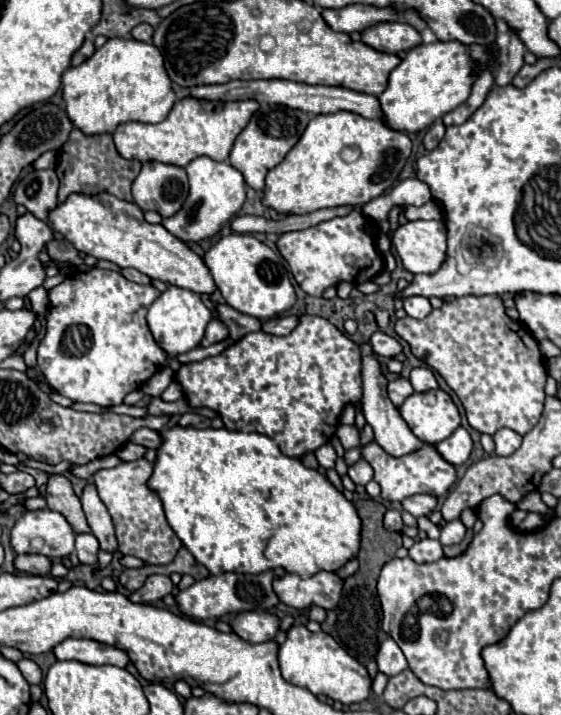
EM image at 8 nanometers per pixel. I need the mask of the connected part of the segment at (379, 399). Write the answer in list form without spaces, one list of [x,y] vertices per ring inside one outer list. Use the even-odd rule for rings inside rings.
[[[366,342],[360,346],[362,352],[362,384],[364,384],[364,396],[362,396],[362,412],[366,422],[372,426],[374,430],[374,440],[390,454],[390,456],[404,456],[406,452],[414,452],[414,448],[420,448],[422,442],[412,434],[412,430],[408,428],[408,424],[404,422],[404,418],[400,416],[398,408],[390,402],[388,398],[388,380],[380,368],[378,356],[374,354],[372,346]]]

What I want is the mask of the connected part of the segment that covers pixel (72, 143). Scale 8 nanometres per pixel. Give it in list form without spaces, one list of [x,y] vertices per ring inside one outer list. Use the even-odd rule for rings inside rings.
[[[74,128],[66,140],[66,144],[60,150],[60,160],[56,174],[60,178],[60,190],[58,190],[58,200],[66,200],[68,194],[72,192],[82,192],[82,194],[98,194],[108,190],[110,194],[122,198],[122,200],[132,200],[130,194],[130,184],[134,182],[134,176],[140,172],[140,162],[138,160],[126,160],[118,154],[112,142],[112,134],[92,134],[86,136],[78,128]]]

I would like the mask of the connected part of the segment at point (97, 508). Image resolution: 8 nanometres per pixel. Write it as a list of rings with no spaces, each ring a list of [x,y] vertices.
[[[88,484],[84,488],[84,494],[82,494],[80,500],[82,500],[82,508],[84,508],[84,514],[86,514],[88,526],[100,542],[100,550],[114,554],[118,550],[118,542],[116,542],[116,536],[114,536],[112,518],[110,518],[106,506],[102,504],[96,488],[92,484]]]

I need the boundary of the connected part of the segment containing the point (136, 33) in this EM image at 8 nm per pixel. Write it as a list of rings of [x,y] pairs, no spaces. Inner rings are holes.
[[[146,22],[138,24],[138,26],[132,30],[132,36],[134,36],[136,40],[142,40],[142,42],[152,42],[152,34],[154,34],[154,28],[152,28],[150,24],[146,24]]]

